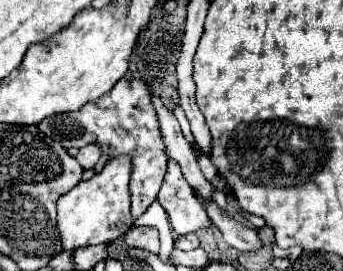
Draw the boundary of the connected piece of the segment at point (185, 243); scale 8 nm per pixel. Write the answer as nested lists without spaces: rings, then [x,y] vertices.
[[[195,232],[183,234],[183,236],[179,236],[179,238],[175,240],[175,246],[177,246],[179,250],[195,250],[195,248],[199,248],[199,238],[197,238]]]

